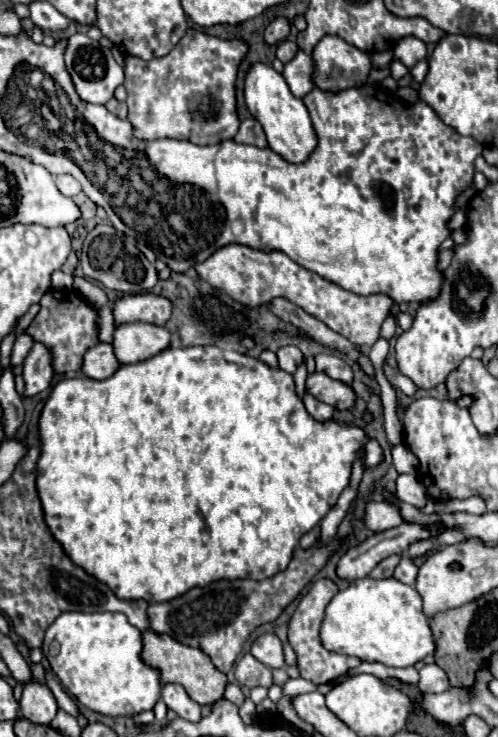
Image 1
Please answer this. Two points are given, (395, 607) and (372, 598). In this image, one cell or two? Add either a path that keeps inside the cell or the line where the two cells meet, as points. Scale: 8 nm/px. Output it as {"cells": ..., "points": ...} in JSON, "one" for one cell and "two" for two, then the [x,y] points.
{"cells":"one","points":[[383,605]]}

